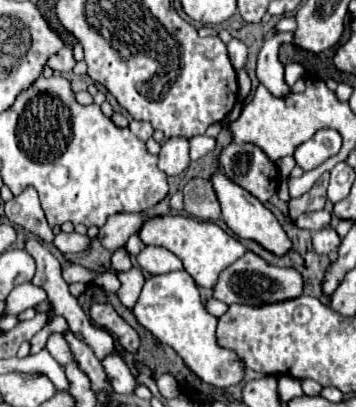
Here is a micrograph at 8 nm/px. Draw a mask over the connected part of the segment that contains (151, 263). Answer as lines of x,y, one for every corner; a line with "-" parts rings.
146,246
138,256
136,264
146,272
146,274
168,274
174,270
182,270
182,260
168,252
166,248
158,246

